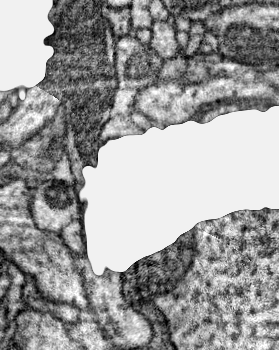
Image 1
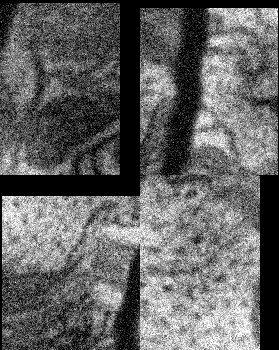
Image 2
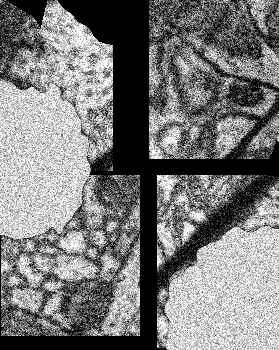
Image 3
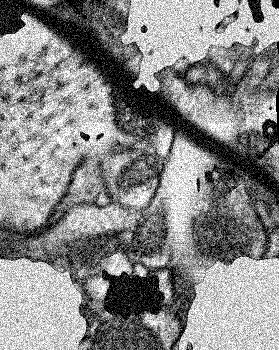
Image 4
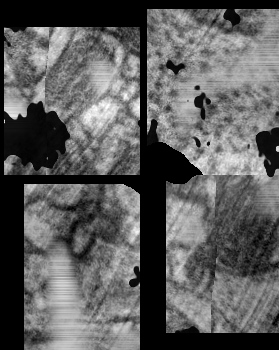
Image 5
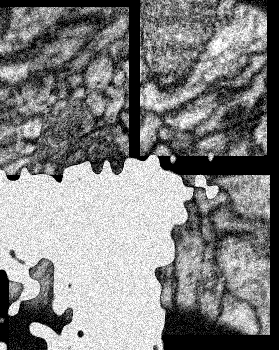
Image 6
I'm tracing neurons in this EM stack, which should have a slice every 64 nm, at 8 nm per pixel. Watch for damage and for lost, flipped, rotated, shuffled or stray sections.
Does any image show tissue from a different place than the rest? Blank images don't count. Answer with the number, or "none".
none

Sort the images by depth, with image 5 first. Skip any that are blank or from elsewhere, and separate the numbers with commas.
5, 2, 4, 3, 1, 6

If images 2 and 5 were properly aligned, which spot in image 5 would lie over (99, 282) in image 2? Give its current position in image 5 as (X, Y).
(85, 112)

